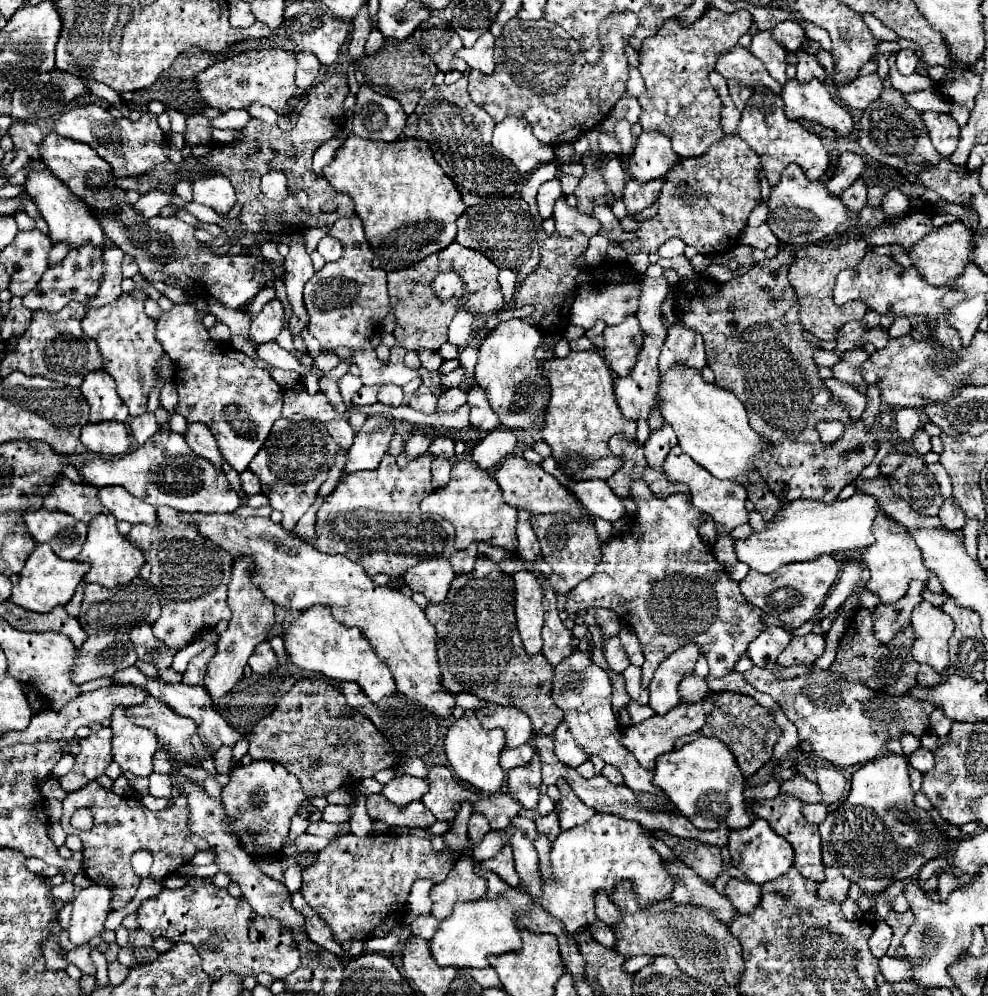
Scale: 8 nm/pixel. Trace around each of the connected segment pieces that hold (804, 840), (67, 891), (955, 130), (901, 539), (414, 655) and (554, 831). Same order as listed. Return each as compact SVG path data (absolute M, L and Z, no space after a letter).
M778 795L776 799L768 799L768 801L756 801L752 805L752 811L756 817L762 817L768 821L768 825L782 835L794 849L794 867L800 871L802 877L808 877L812 881L822 881L824 879L824 865L822 865L822 849L820 849L820 835L818 835L818 827L808 823L802 813L800 813L800 801L796 797L790 795Z
M64 881L62 885L58 885L58 887L52 889L52 895L54 895L56 899L60 899L62 903L68 903L72 897L76 897L76 887L74 887L72 883Z
M922 113L922 119L928 127L928 135L936 151L944 157L950 157L956 151L956 143L960 139L960 127L954 123L950 115Z
M880 511L880 515L876 517L876 541L862 551L860 561L870 569L870 579L866 583L866 589L878 595L882 603L894 603L902 599L912 580L928 581L932 575L932 571L924 567L922 553L914 543L914 539L910 537L910 533L907 533L894 519L886 517L884 511Z
M180 513L180 521L194 525L206 539L220 545L232 559L248 555L256 563L256 583L272 603L304 611L312 605L328 605L336 619L346 627L358 627L372 641L380 659L390 665L396 687L408 699L424 705L434 715L448 719L456 697L444 691L436 659L436 629L428 623L424 611L402 591L376 587L360 563L344 555L320 553L312 545L286 533L280 523L266 517L238 517L234 513Z
M556 811L546 815L546 817L540 817L534 821L536 823L536 831L540 835L546 835L550 841L554 841L558 835L560 835L560 825L558 825L558 815Z

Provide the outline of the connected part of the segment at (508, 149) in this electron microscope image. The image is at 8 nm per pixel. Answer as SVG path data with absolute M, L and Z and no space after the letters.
M506 117L504 121L496 123L492 145L504 153L518 171L530 173L542 163L554 161L554 147L540 143L532 135L532 127L524 119Z

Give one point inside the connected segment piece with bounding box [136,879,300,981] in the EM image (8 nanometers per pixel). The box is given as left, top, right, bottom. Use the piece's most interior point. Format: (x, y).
(194, 913)

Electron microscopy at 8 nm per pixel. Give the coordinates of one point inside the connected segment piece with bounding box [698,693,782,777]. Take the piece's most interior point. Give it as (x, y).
(749, 730)

